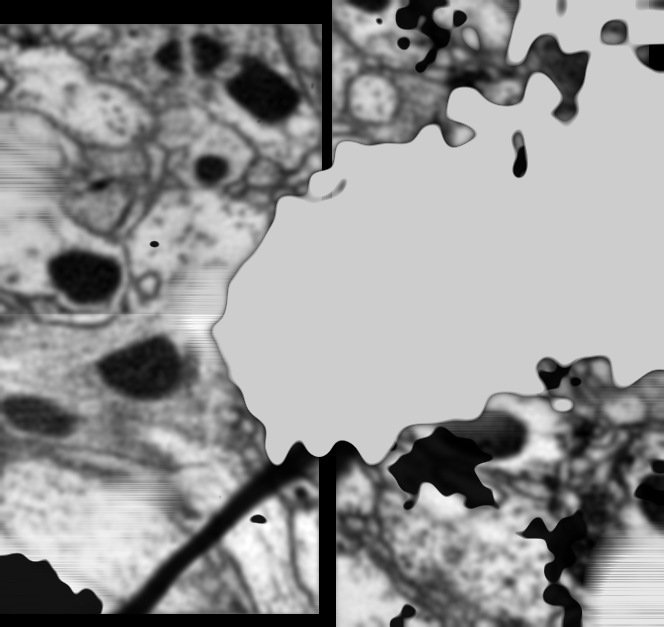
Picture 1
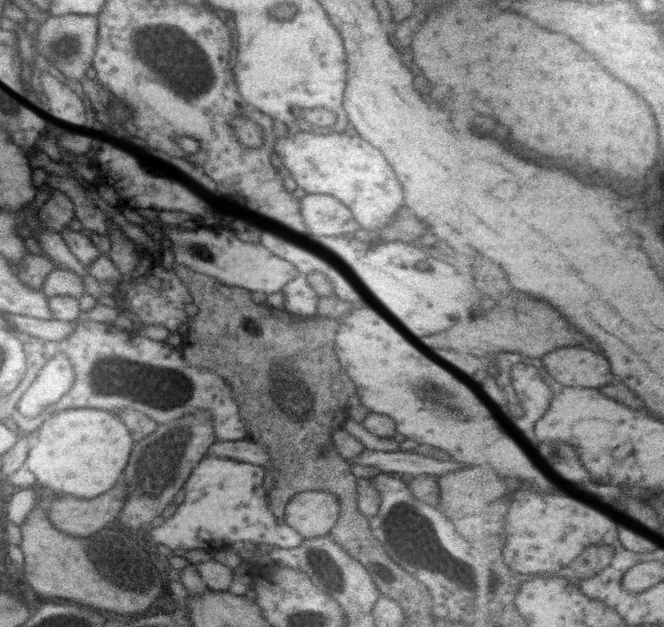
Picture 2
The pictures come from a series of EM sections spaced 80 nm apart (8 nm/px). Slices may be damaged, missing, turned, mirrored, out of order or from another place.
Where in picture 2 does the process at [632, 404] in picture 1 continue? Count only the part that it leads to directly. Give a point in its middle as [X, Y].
[57, 212]

